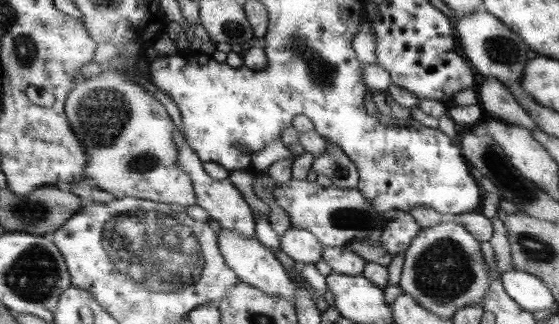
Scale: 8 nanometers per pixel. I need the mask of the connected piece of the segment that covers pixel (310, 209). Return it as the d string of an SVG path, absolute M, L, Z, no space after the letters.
M291 178L286 183L273 181L273 196L275 202L286 211L291 226L294 229L310 231L323 247L347 247L351 241L372 236L374 231L384 231L384 227L393 217L393 213L386 213L384 217L378 215L375 207L357 187L352 189L342 189L334 185L323 187L316 182L308 182L307 179Z

